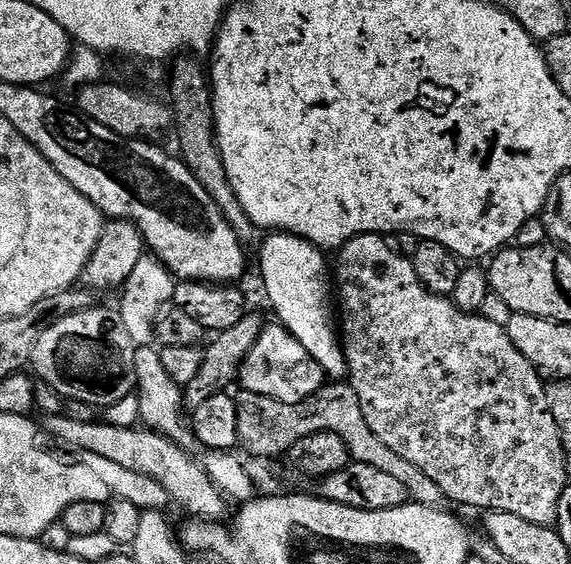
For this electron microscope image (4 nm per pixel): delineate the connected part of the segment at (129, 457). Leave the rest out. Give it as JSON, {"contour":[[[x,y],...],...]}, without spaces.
{"contour":[[[54,414],[47,420],[50,420],[46,424],[47,430],[55,432],[60,439],[75,444],[73,447],[77,451],[91,452],[122,466],[126,471],[155,480],[167,492],[169,499],[174,504],[178,503],[190,518],[197,518],[202,522],[218,522],[223,519],[227,501],[210,481],[210,475],[195,457],[194,460],[190,457],[191,453],[187,449],[179,448],[166,436],[159,436],[149,430],[138,432],[137,427],[117,428],[105,422],[72,421],[65,414]]]}

